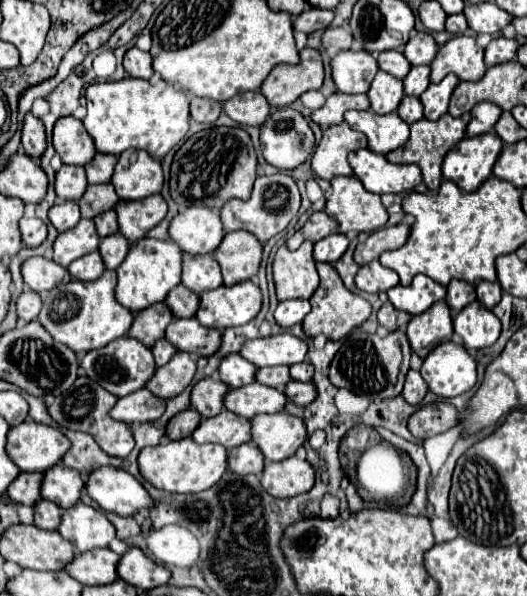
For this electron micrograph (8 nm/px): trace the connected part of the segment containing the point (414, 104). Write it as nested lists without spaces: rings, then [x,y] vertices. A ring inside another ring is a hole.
[[[403,97],[403,101],[401,101],[397,113],[399,113],[399,117],[401,117],[407,125],[411,125],[411,123],[423,119],[421,101],[419,101],[419,99],[413,99],[413,97]]]

